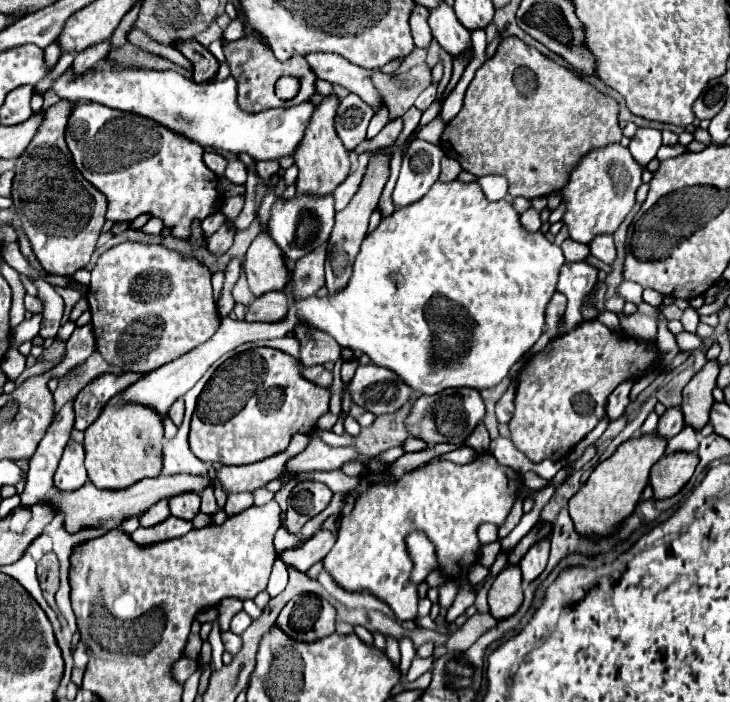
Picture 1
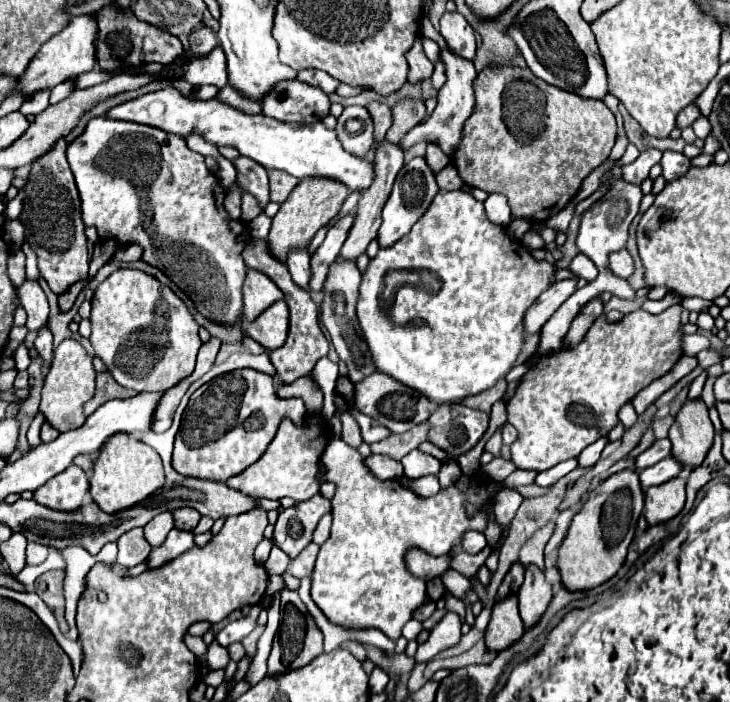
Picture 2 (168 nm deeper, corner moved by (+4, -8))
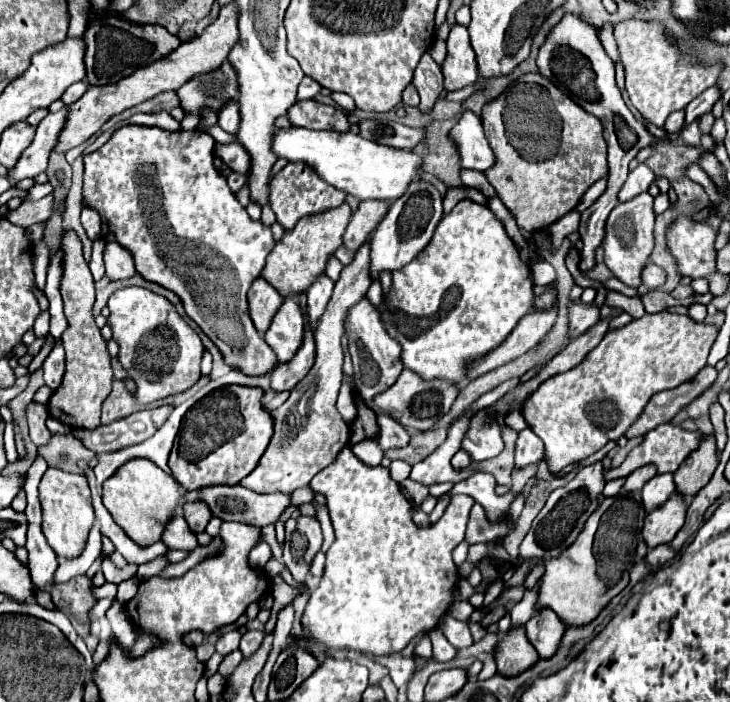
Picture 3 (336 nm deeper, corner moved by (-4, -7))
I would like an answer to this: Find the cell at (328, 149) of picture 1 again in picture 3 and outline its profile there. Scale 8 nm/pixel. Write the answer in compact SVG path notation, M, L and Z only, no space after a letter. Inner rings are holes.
M344 203L336 209L330 209L326 213L300 219L292 231L284 233L284 239L280 243L276 243L276 247L268 255L262 277L284 297L306 293L310 289L310 283L314 283L314 279L326 271L328 259L342 245L342 235L346 231L348 223L350 223L348 203Z

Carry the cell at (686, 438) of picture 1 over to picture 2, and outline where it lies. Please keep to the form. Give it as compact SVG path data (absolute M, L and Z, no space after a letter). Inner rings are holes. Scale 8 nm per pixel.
M666 456L658 464L654 464L650 468L644 468L640 472L640 484L646 490L650 486L656 486L656 484L662 484L662 482L670 480L672 476L678 476L680 470L682 470L682 464L678 464L678 460L674 460L674 456Z

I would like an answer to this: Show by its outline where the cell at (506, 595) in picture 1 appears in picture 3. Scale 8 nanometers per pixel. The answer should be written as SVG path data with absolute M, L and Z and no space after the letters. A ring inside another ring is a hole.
M518 627L518 629L510 629L498 641L498 645L494 647L494 659L498 665L496 673L514 677L520 675L520 671L526 671L526 667L532 667L540 657L526 639L524 627Z

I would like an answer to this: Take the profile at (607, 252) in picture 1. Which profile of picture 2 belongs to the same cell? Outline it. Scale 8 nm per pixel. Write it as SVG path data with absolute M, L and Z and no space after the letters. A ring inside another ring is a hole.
M622 250L622 252L612 252L610 254L610 270L620 276L620 278L628 278L634 270L634 262L632 262L632 256Z

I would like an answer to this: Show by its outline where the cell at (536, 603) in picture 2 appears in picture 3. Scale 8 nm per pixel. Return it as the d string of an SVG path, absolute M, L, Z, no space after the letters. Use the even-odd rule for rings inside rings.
M550 609L538 611L528 623L526 623L526 637L536 647L538 655L542 659L550 659L554 651L558 651L558 641L562 639L566 627L558 619L558 615Z

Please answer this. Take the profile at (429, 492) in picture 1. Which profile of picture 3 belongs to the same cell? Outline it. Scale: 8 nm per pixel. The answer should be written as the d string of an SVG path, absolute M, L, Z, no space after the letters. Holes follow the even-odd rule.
M344 447L336 461L332 465L328 465L326 469L322 469L310 483L310 487L316 491L316 493L322 493L328 501L328 511L330 511L330 521L332 521L332 527L336 531L336 541L334 545L328 549L326 553L326 569L324 569L324 575L322 575L322 581L320 585L310 593L310 601L302 613L302 619L300 619L300 633L294 633L294 637L298 639L298 643L302 643L302 647L306 647L306 651L310 651L310 655L314 655L318 659L318 663L324 663L324 657L330 657L334 651L360 651L364 655L374 655L374 657L380 657L380 655L392 655L392 653L398 653L402 651L418 633L426 633L430 629L434 629L438 625L438 621L446 615L446 611L450 609L452 601L454 601L454 587L458 583L458 571L456 571L456 565L452 561L452 549L464 539L464 533L466 533L466 523L468 523L468 513L472 509L472 505L476 503L472 497L468 495L454 495L442 515L442 519L434 525L428 525L428 527L416 527L414 521L412 521L412 503L400 493L396 481L390 479L390 473L388 469L384 467L368 467L364 465L362 461L356 459L356 455L352 453L350 447Z

